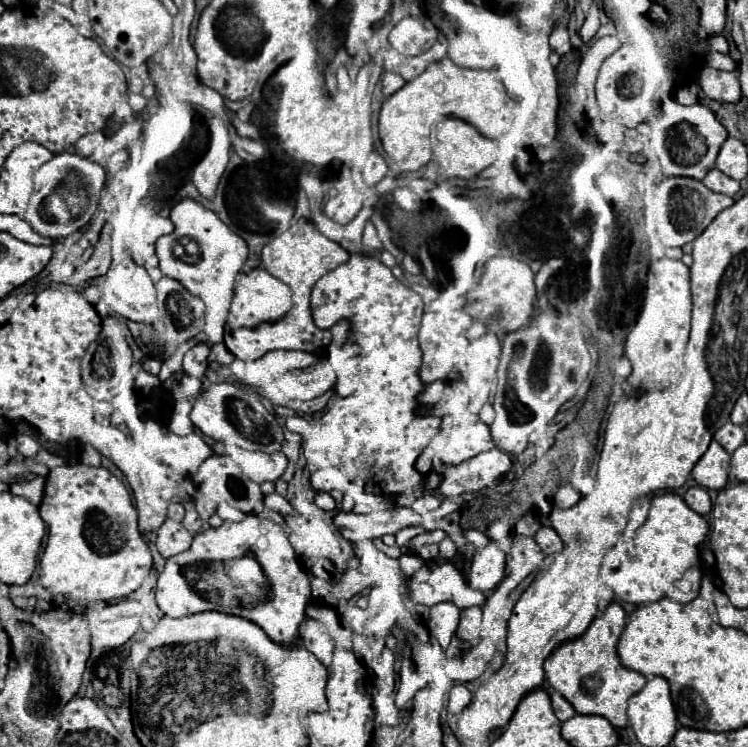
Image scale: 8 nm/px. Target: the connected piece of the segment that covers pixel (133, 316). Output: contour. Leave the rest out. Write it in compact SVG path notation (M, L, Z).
M131 259L113 263L113 267L107 273L107 281L101 285L101 301L95 307L101 317L119 315L129 321L135 321L141 325L151 325L151 327L155 327L155 323L159 323L159 319L163 319L161 311L159 311L159 303L157 303L157 291L155 291L155 285L153 285L147 269L141 265L135 265Z

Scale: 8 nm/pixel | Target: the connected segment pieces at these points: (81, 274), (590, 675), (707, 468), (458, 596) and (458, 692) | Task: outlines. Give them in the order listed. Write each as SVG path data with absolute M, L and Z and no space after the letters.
M105 223L99 231L99 239L93 247L93 255L87 261L81 261L75 273L75 281L83 281L83 279L93 279L99 275L107 273L107 267L111 267L113 263L113 255L111 255L111 233L113 227L111 223Z
M613 603L603 617L597 617L591 627L577 639L563 643L545 663L547 681L555 687L575 709L575 713L601 715L611 721L613 727L625 729L629 715L627 703L631 695L639 693L647 685L647 677L623 667L617 659L615 645L625 623L623 609Z
M713 441L707 453L693 467L693 477L699 485L707 489L721 489L729 477L729 463L731 455L719 443Z
M451 561L423 563L409 579L413 599L421 605L433 607L441 601L451 601L457 607L473 607L483 603L483 593L475 591Z
M455 685L449 695L449 713L459 715L473 703L473 693L465 685Z

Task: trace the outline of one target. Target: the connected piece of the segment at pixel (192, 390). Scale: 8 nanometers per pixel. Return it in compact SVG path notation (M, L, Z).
M183 377L181 379L181 387L183 387L185 397L195 397L199 393L199 385L201 385L201 379L197 379L197 377Z

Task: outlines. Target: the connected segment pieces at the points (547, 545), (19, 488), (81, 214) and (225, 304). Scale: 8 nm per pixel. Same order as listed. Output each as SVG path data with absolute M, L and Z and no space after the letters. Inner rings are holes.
M545 525L535 533L533 539L543 549L543 553L555 553L555 551L561 551L561 547L563 547L559 535L551 527L545 527Z
M33 477L27 481L13 481L9 485L9 491L13 495L23 495L23 497L31 499L33 503L39 503L39 499L43 495L43 477Z
M71 151L55 153L35 173L31 205L27 209L29 225L37 233L51 239L59 239L59 237L63 239L73 235L75 231L81 231L81 227L91 223L91 219L99 209L99 197L105 187L105 179L107 179L107 171L101 163Z
M181 201L173 209L173 221L175 221L177 229L171 235L161 237L157 241L159 267L167 277L177 279L193 295L203 299L203 303L207 307L203 329L213 343L221 343L223 335L227 331L227 311L229 311L229 305L235 295L235 279L239 279L239 275L243 273L243 267L249 259L249 245L243 237L239 237L235 231L231 231L213 211L205 209L197 201ZM179 237L191 237L191 239L199 241L199 245L201 245L201 261L199 263L187 265L179 257L175 257L173 247L179 241Z

